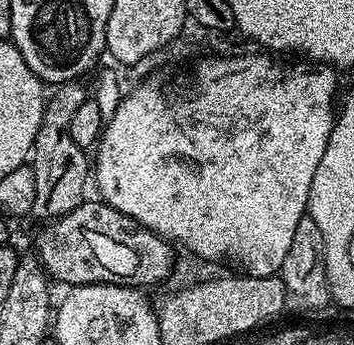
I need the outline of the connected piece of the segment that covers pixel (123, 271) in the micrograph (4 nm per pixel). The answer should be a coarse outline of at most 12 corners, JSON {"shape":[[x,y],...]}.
{"shape":[[102,200],[44,225],[56,283],[146,288],[172,243]]}

